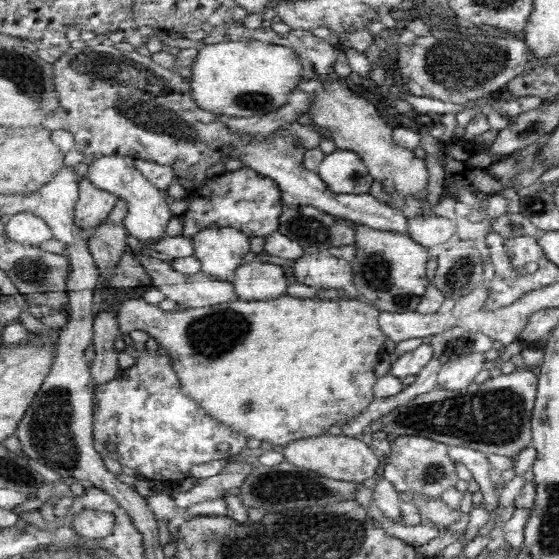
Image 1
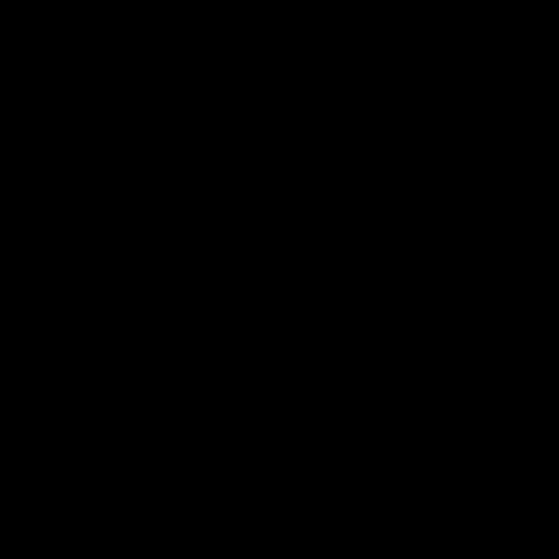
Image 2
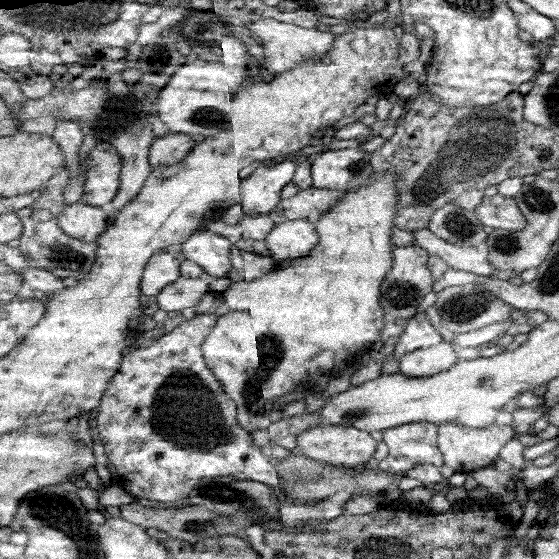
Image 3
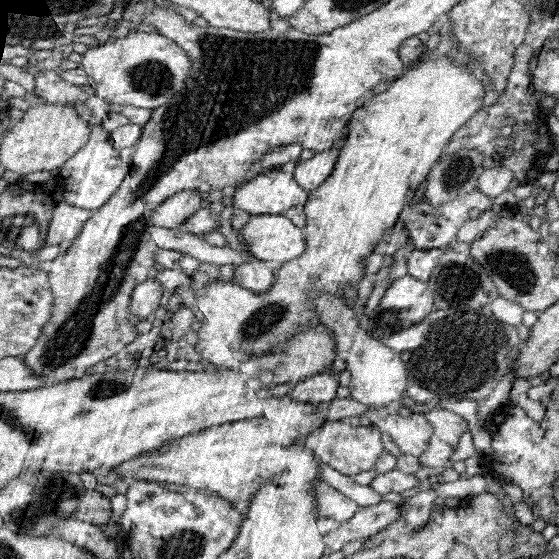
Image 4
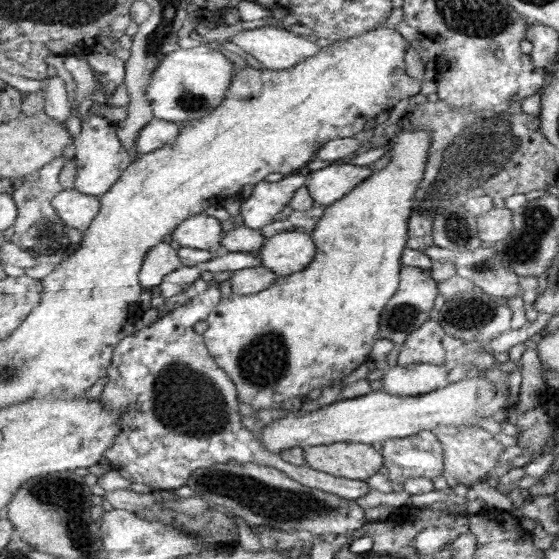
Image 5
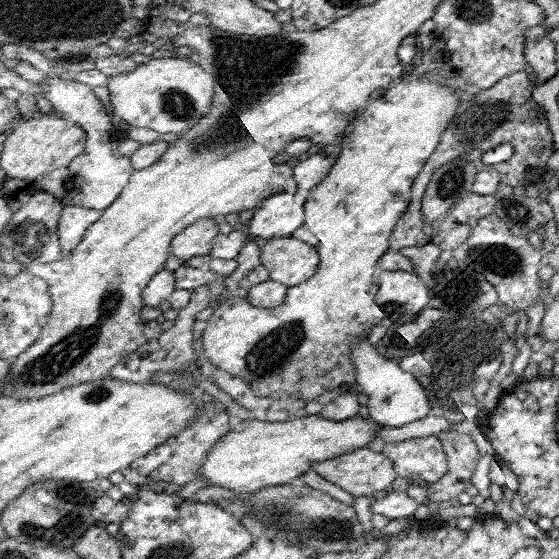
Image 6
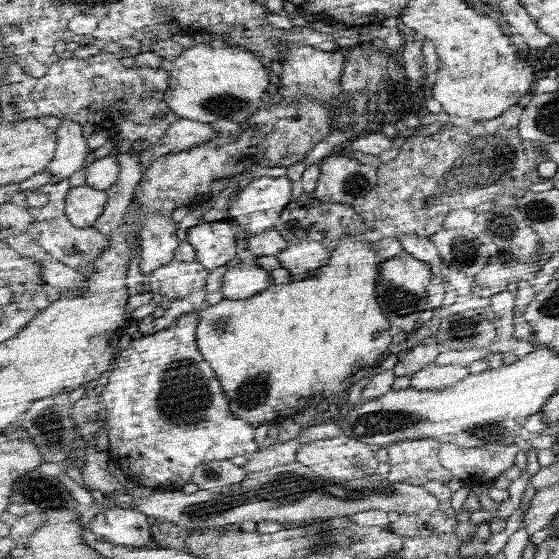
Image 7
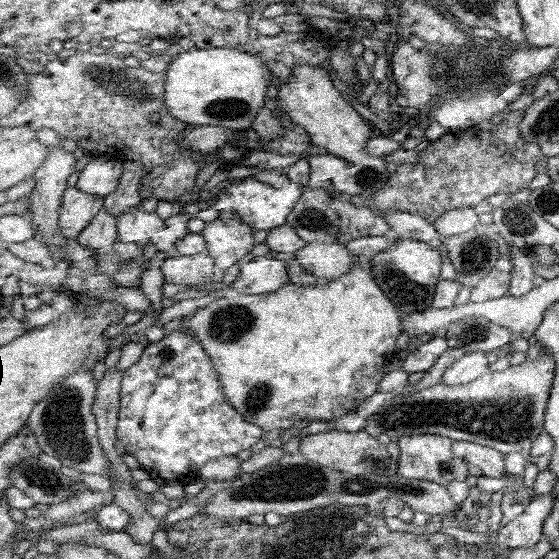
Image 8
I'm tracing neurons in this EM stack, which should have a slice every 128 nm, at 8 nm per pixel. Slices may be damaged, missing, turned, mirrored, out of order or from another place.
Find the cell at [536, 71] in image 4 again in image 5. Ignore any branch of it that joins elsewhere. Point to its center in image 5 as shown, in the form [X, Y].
[546, 40]

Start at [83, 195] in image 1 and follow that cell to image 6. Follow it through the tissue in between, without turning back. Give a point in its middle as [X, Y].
[76, 222]

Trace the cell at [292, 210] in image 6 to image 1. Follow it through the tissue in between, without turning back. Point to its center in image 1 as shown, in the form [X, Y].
[243, 199]

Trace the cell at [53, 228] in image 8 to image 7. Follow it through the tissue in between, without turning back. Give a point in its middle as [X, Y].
[73, 148]

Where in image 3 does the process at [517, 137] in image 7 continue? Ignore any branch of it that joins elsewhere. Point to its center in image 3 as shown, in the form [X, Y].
[435, 147]

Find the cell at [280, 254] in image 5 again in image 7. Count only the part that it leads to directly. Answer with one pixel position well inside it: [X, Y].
[305, 258]

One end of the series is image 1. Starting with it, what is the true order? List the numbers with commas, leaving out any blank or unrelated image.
1, 8, 7, 3, 5, 6, 4

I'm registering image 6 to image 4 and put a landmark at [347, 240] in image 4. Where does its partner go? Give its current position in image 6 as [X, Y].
[343, 237]

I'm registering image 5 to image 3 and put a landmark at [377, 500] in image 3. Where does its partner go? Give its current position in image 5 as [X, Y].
[379, 514]

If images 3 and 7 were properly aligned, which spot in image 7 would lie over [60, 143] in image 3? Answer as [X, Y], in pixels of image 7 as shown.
[58, 129]

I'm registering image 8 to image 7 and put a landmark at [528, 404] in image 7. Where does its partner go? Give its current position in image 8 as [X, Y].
[539, 399]

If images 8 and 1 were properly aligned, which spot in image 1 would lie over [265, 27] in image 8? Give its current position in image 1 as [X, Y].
[276, 22]

